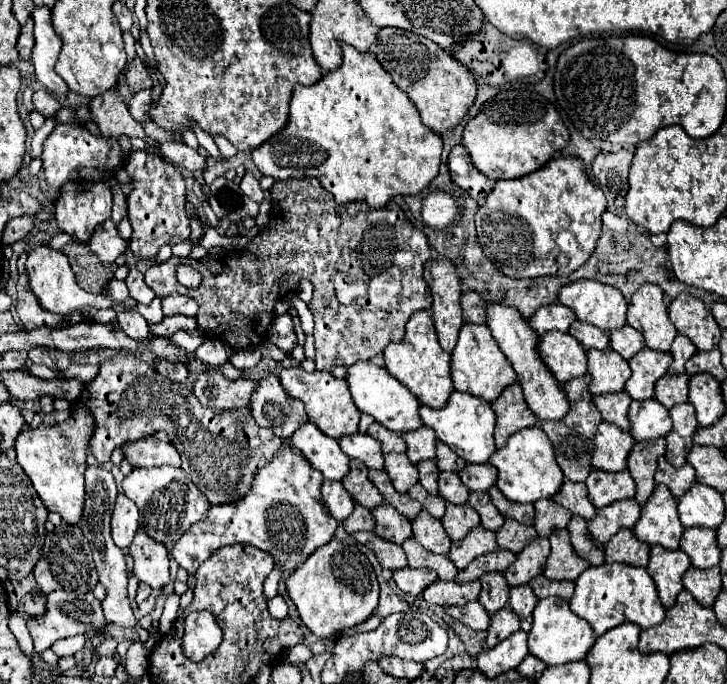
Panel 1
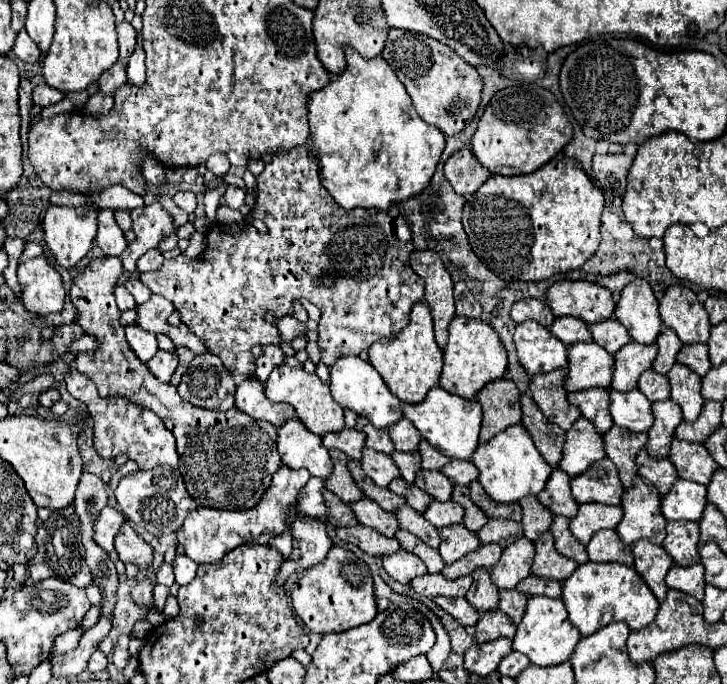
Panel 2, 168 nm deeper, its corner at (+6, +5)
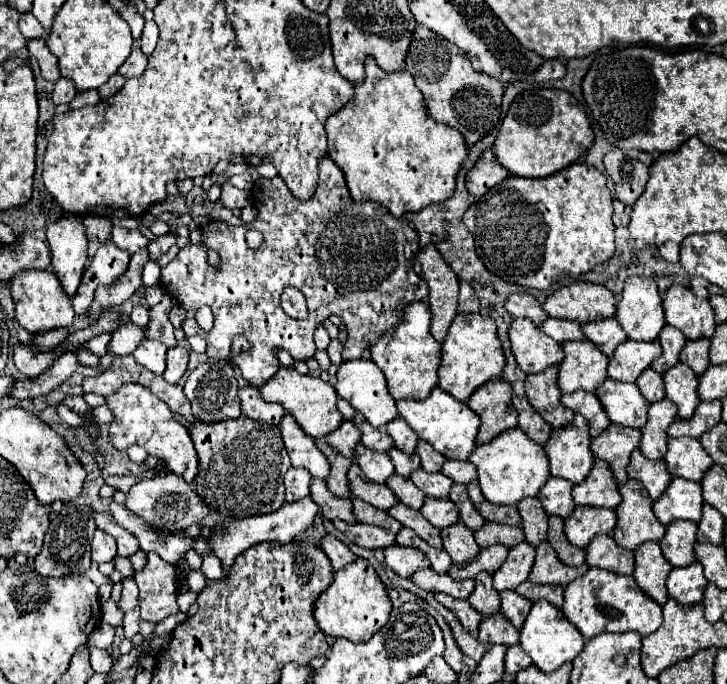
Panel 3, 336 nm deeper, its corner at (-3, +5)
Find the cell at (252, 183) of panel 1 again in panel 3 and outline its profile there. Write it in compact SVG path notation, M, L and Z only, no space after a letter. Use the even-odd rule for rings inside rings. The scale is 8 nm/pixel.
M223 184L221 186L221 198L219 198L219 202L225 208L229 208L229 210L233 210L233 208L245 208L245 206L251 204L251 196L249 196L247 190L239 190L233 184Z

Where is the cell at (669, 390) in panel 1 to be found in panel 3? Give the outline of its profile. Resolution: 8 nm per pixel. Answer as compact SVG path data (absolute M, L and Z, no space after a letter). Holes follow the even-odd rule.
M647 368L641 372L641 376L635 382L639 386L639 392L647 402L657 402L665 398L665 386L663 386L663 376L657 374L655 370Z

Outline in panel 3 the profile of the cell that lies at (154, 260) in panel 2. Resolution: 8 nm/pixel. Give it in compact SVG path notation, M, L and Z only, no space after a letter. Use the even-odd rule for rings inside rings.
M147 262L145 264L145 270L143 270L143 284L145 286L155 286L155 284L159 284L161 282L161 278L159 278L159 264L157 262Z

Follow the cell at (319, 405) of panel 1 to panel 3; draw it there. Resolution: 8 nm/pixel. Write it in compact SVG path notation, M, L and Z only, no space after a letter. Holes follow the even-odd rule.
M281 368L273 378L269 378L265 384L261 384L257 390L265 402L281 404L285 408L285 412L289 412L297 420L301 430L311 438L325 438L329 432L337 430L337 426L343 420L335 406L335 402L337 402L335 388L331 384L323 382L321 378L303 376L293 368Z

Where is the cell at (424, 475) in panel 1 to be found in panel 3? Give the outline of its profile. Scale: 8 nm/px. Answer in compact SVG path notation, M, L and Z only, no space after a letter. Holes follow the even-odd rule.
M397 448L389 450L387 454L389 454L389 458L391 458L393 466L395 466L395 472L399 476L409 478L409 474L419 468L419 456L417 454L401 454L401 450L397 450Z

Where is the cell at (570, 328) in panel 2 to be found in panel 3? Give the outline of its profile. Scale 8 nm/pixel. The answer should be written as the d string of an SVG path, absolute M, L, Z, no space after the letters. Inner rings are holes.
M547 318L541 324L541 330L551 336L555 342L563 342L563 340L583 340L583 332L579 322L573 320L559 320L559 318Z

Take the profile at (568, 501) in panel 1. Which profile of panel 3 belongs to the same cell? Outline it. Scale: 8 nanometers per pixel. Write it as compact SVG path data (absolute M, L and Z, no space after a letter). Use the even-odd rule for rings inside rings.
M549 478L545 482L545 486L539 490L537 498L547 514L567 518L575 508L575 502L571 498L571 490L573 490L573 484L569 480Z

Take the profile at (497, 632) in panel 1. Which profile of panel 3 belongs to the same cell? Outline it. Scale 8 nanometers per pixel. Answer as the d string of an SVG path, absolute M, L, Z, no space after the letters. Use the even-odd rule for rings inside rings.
M501 614L485 616L479 624L479 636L481 644L503 644L503 646L515 646L519 644L519 630L513 628L513 624Z

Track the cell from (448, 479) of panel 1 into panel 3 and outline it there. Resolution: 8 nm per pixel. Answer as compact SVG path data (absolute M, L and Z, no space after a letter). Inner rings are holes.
M417 468L417 470L409 476L409 480L413 480L413 484L415 484L417 488L421 488L421 490L423 490L427 496L431 496L431 498L447 498L447 496L449 496L449 490L451 490L451 486L453 486L453 480L447 478L445 474L441 474L441 472L429 474L429 472L425 472L423 468Z

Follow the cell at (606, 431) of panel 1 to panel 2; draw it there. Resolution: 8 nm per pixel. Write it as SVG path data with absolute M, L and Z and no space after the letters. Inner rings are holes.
M578 418L574 428L568 430L566 434L566 444L564 444L564 456L560 460L560 468L568 476L578 476L582 474L590 464L598 462L604 458L604 438L588 422L588 418Z

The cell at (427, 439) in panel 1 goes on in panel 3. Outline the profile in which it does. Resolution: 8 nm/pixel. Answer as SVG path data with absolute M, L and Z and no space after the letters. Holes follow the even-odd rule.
M395 418L387 424L387 434L393 438L395 448L399 448L405 454L413 454L417 446L417 434L407 426L403 418Z

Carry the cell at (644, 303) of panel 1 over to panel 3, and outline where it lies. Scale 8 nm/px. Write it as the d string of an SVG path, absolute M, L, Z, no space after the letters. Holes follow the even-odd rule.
M629 276L615 312L617 322L631 340L655 340L665 326L657 284L647 276Z

